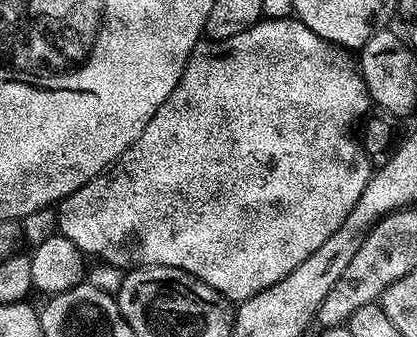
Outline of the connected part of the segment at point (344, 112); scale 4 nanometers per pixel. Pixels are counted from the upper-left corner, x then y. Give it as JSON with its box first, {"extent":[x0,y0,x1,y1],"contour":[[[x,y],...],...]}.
{"extent":[57,17,373,305],"contour":[[[294,17],[289,19],[262,18],[249,29],[245,29],[245,33],[237,33],[237,37],[201,41],[191,50],[191,56],[185,65],[185,73],[181,73],[181,81],[177,85],[177,89],[173,89],[173,93],[169,93],[169,97],[163,102],[161,109],[157,109],[157,113],[153,113],[149,125],[145,125],[145,129],[141,129],[141,137],[137,137],[137,141],[133,141],[133,145],[129,145],[129,149],[125,149],[125,153],[121,153],[121,157],[112,167],[107,168],[106,171],[99,174],[93,181],[86,183],[81,189],[74,191],[69,197],[65,197],[57,205],[58,234],[65,236],[69,241],[73,241],[73,245],[77,245],[77,249],[83,252],[84,256],[96,255],[97,258],[104,259],[111,267],[123,267],[122,269],[172,267],[173,269],[181,269],[185,273],[197,277],[217,293],[221,293],[227,298],[228,303],[232,305],[241,304],[249,297],[257,297],[257,293],[261,293],[261,289],[269,289],[269,285],[277,285],[277,281],[281,281],[281,277],[289,277],[289,273],[293,273],[293,269],[297,269],[297,265],[301,265],[301,261],[305,261],[305,257],[317,253],[317,249],[321,249],[321,245],[325,245],[325,241],[329,241],[329,237],[333,237],[333,233],[337,233],[337,229],[341,229],[341,221],[345,221],[345,217],[349,217],[353,205],[357,205],[361,193],[365,193],[365,185],[371,180],[373,174],[372,160],[353,138],[353,131],[351,135],[351,126],[355,122],[356,126],[368,114],[367,107],[370,108],[371,106],[371,97],[367,94],[367,86],[363,76],[359,74],[359,68],[352,52],[317,37],[317,33],[313,33],[313,29],[309,29],[300,19]]]}

